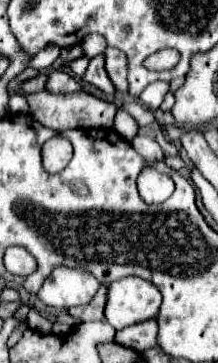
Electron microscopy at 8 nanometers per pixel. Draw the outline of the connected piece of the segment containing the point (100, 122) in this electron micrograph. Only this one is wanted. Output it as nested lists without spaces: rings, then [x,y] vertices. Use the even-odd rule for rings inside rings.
[[[48,90],[26,94],[30,104],[30,114],[44,126],[54,128],[62,133],[66,128],[112,128],[114,116],[118,108],[106,100],[100,100],[88,92],[72,92],[72,94],[52,94]]]

